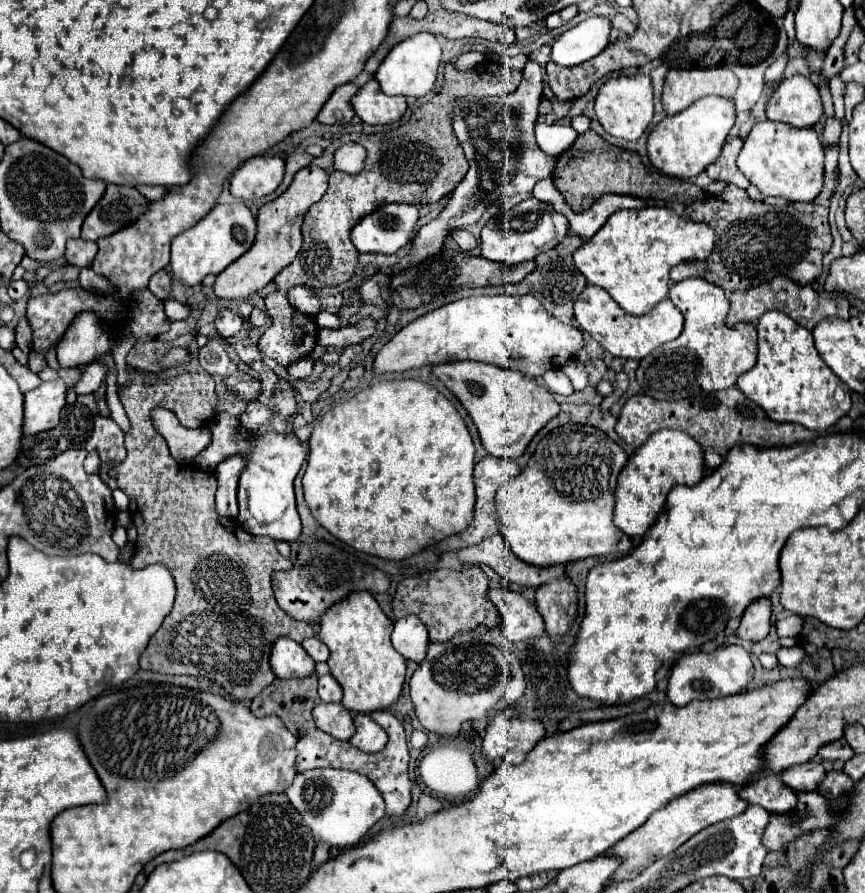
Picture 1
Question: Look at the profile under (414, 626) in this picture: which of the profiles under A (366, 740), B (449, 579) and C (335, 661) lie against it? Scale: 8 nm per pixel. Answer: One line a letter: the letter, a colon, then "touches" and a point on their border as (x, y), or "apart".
A: apart
B: touches (420, 621)
C: touches (392, 644)

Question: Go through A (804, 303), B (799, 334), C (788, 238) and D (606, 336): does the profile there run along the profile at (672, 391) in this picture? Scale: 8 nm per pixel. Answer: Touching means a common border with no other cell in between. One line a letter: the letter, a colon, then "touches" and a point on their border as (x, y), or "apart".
A: touches (736, 322)
B: touches (756, 356)
C: touches (703, 278)
D: touches (678, 334)

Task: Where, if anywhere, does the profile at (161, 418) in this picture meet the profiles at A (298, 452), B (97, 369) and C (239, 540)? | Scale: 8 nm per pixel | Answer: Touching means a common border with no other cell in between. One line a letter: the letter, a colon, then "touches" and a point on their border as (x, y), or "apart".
A: touches (204, 448)
B: apart
C: touches (164, 437)

